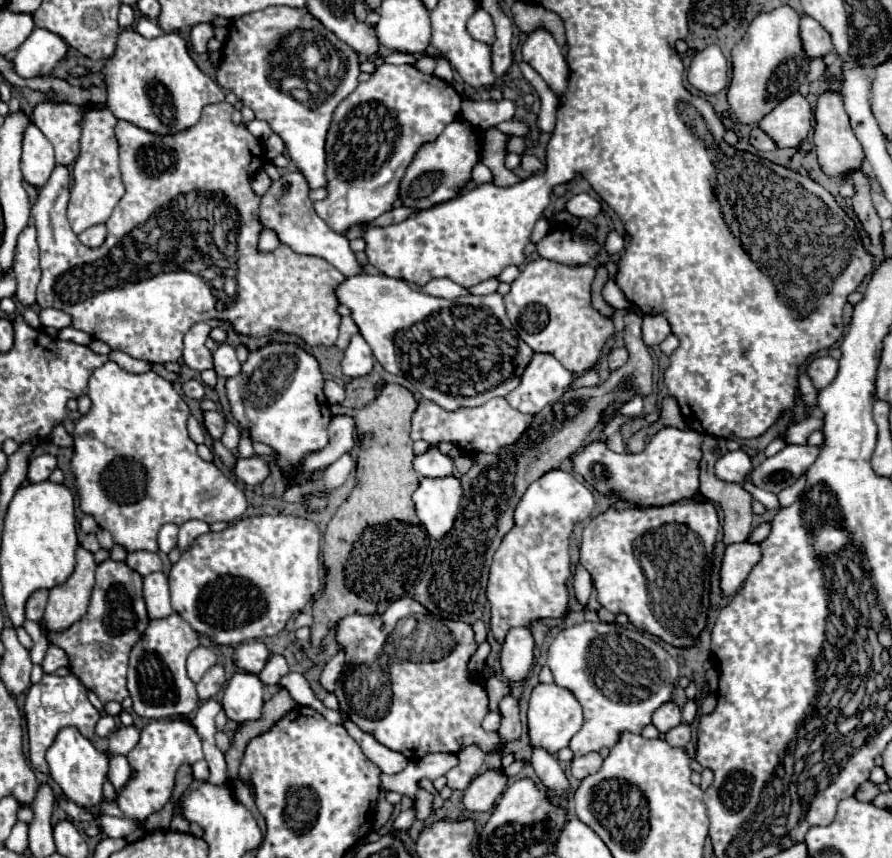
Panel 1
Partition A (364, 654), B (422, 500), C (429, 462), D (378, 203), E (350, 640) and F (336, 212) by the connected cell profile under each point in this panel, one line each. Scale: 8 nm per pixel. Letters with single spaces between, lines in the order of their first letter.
A E
B
C
D F

